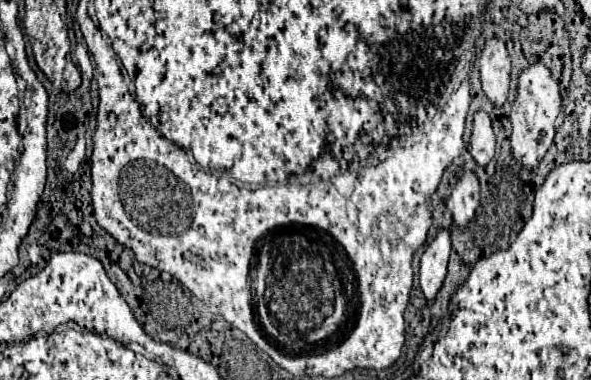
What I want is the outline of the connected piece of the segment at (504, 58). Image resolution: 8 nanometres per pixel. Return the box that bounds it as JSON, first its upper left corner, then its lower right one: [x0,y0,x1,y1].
[480,36,510,106]

